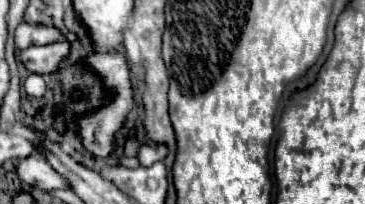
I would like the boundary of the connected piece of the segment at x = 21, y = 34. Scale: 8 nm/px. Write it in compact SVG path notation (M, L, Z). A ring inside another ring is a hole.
M22 22L18 28L16 28L16 46L20 50L24 48L30 48L30 46L36 46L36 44L54 44L54 42L62 42L66 40L66 36L54 28L54 26L46 26L46 24L28 24L28 22Z

